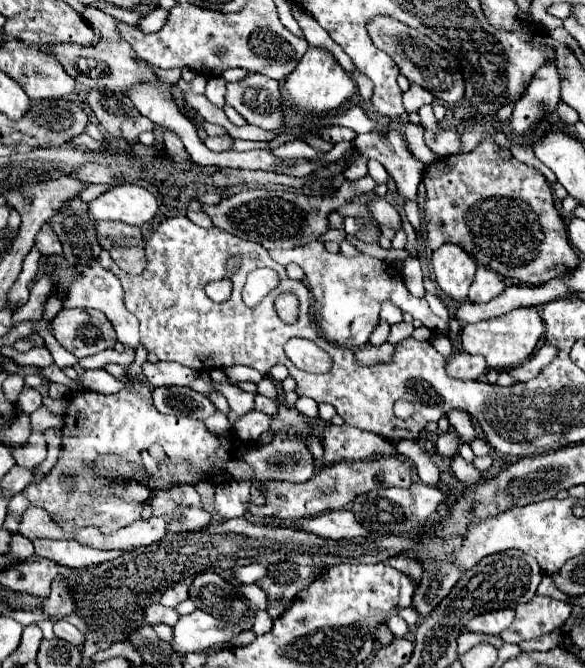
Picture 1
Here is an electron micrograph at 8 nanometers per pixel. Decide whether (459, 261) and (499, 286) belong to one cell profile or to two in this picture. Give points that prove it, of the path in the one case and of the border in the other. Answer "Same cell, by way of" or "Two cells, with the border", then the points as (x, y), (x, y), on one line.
Two cells, with the border (468, 300), (468, 292), (471, 288), (471, 285), (473, 284), (475, 273), (478, 269), (478, 266)

